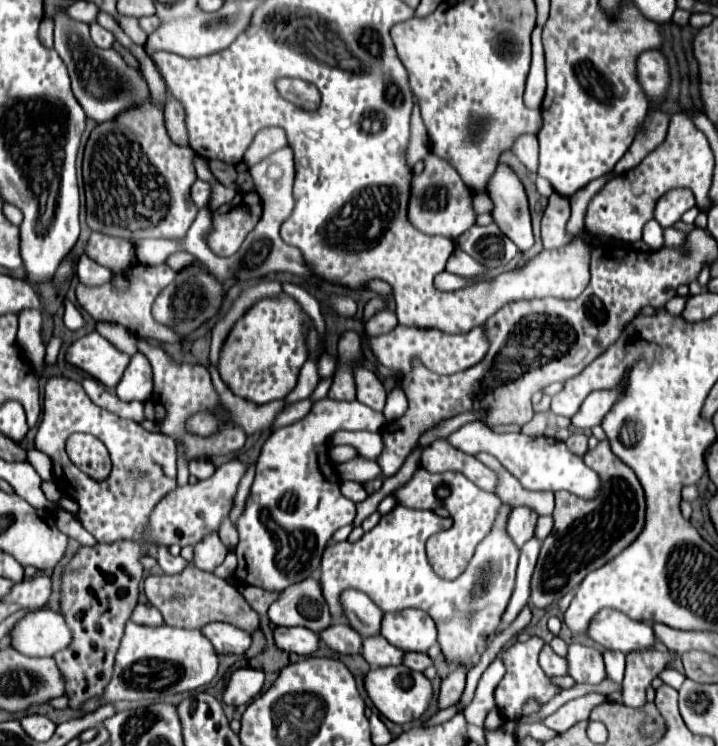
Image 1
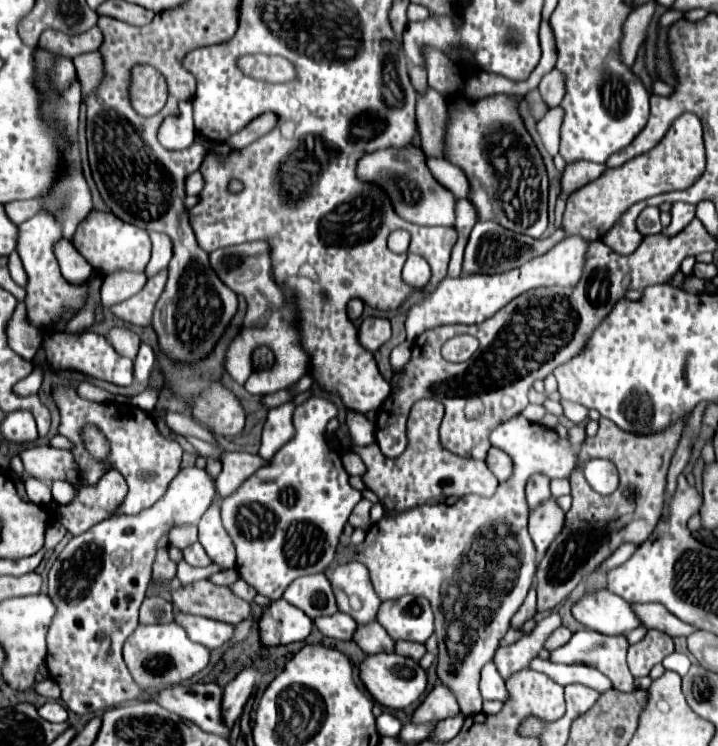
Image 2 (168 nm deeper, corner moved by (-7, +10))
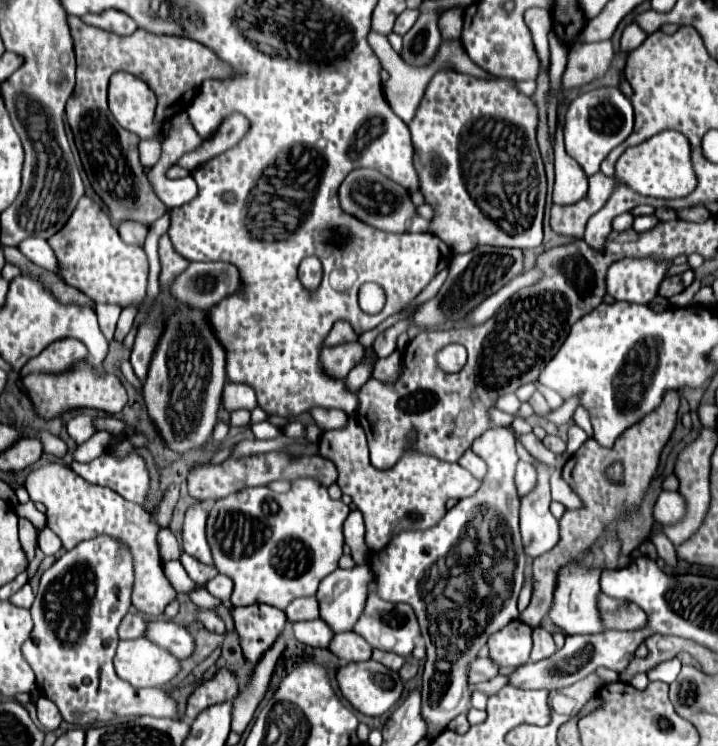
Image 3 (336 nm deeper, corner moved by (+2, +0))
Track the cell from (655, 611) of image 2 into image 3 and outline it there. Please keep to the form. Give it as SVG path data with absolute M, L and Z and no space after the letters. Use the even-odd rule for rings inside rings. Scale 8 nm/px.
M605 593L599 595L599 611L607 629L637 631L647 627L647 615L643 609L627 601L617 601L613 597L607 597Z

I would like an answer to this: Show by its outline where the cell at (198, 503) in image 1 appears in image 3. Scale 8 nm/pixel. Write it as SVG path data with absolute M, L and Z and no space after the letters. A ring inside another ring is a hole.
M109 535L81 541L71 551L65 551L41 577L31 611L35 629L23 643L23 657L35 671L37 689L59 707L67 723L89 727L97 721L109 721L121 715L151 715L169 719L177 719L179 715L177 701L163 689L135 689L127 681L119 679L113 669L113 655L119 643L117 629L131 607L131 589L133 555L129 555L129 547L125 547L125 543L117 543L117 539Z

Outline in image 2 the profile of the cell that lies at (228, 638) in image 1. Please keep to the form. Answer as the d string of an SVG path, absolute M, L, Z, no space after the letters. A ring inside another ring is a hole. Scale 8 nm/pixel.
M176 611L174 621L178 625L184 627L184 631L188 633L188 637L208 649L216 649L222 647L230 637L232 637L232 625L222 623L222 621L214 621L208 617L196 617L196 615L188 615L188 613L180 613Z

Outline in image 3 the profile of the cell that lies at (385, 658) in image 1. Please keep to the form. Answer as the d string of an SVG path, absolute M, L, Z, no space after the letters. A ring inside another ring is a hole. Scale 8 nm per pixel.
M349 631L349 633L337 633L329 645L329 651L333 651L343 663L353 663L371 659L373 647L361 635Z

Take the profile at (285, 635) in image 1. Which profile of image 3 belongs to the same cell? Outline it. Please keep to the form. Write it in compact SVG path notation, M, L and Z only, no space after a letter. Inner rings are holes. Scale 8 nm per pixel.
M249 605L233 609L235 629L241 637L245 661L255 667L263 653L273 647L287 625L287 615L271 605Z

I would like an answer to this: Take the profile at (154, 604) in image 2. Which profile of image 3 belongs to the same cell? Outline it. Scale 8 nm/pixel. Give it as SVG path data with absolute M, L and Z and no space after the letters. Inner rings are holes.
M135 611L127 613L119 625L121 639L139 639L139 637L145 637L145 631L147 631L147 621Z

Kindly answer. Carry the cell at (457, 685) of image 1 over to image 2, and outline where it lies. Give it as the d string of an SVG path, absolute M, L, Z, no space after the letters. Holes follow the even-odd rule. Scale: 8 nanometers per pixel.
M436 685L412 713L412 723L434 723L458 715L460 709L458 701L454 701L454 695L444 685Z

